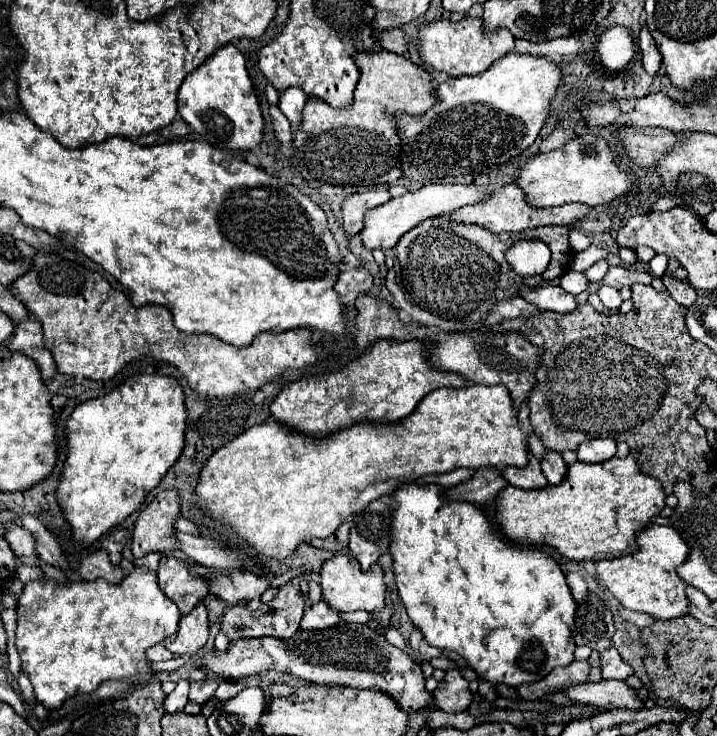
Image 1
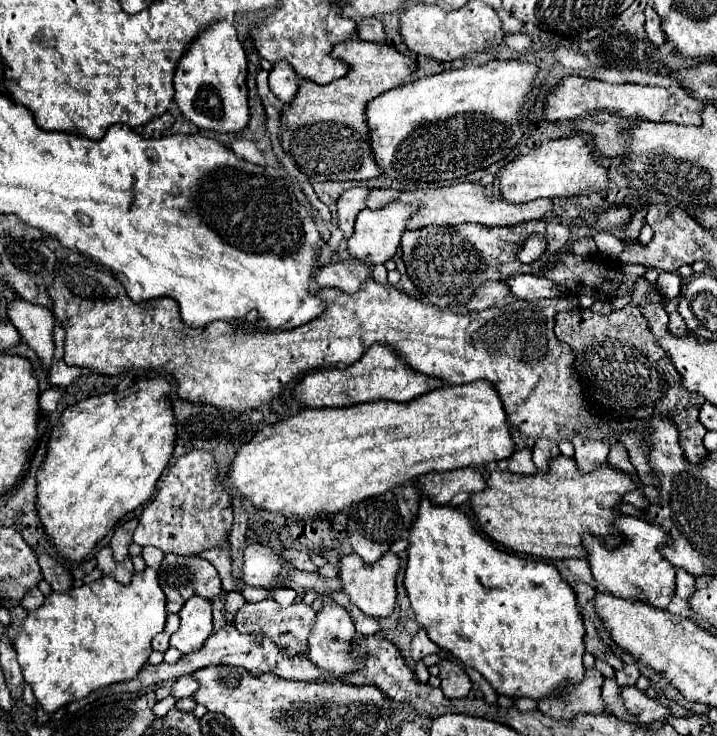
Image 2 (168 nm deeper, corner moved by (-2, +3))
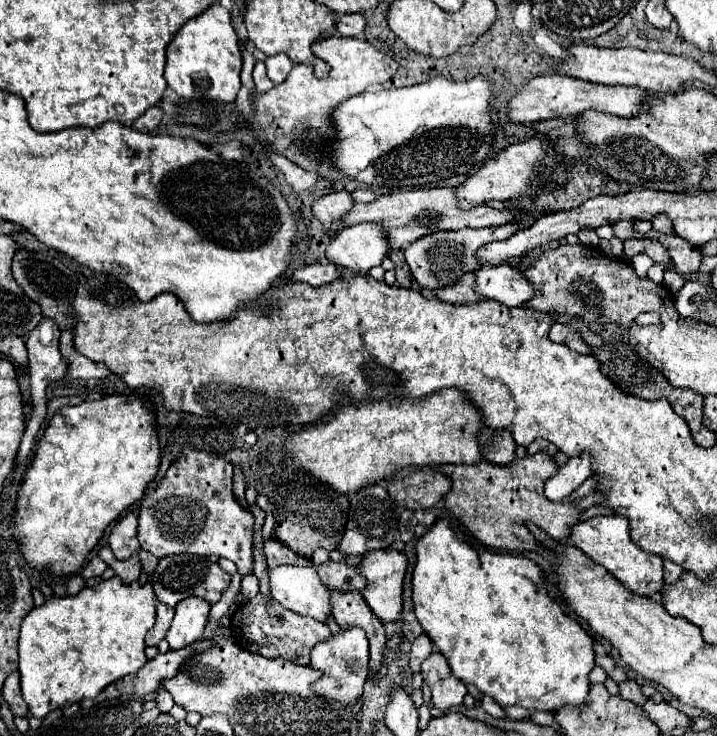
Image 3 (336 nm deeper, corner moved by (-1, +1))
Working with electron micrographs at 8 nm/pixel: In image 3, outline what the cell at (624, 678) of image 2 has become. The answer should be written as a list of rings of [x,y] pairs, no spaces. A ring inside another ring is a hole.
[[[625,680],[625,682],[621,682],[619,684],[619,696],[623,696],[625,700],[631,700],[631,702],[635,702],[635,704],[645,704],[645,696],[641,694],[641,690],[639,690],[639,686],[637,686],[637,682],[635,680]]]

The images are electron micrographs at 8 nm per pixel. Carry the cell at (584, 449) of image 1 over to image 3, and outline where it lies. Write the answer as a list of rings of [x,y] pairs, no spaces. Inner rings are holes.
[[[581,452],[579,456],[569,458],[569,462],[559,468],[557,476],[545,482],[545,496],[549,500],[563,500],[589,476],[593,476],[593,456],[591,452]]]

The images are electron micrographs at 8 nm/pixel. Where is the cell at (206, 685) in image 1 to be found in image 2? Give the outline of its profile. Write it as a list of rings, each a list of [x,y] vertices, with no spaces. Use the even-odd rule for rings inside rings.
[[[186,674],[186,676],[180,676],[180,678],[174,680],[170,696],[174,696],[174,698],[188,698],[188,696],[192,696],[196,692],[196,688],[198,688],[198,684],[194,682],[194,678]]]

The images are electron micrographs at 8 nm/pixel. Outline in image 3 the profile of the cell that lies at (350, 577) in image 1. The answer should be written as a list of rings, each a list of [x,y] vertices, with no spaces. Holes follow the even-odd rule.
[[[395,548],[377,550],[373,554],[365,554],[361,564],[357,566],[361,576],[367,580],[365,588],[361,590],[367,606],[381,622],[395,622],[401,616],[401,594],[403,594],[403,576],[407,568],[407,558],[403,552],[397,552]]]

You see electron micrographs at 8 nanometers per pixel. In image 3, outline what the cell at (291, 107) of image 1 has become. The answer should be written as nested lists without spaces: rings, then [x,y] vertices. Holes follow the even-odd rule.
[[[275,54],[275,56],[269,56],[265,60],[267,64],[267,76],[271,78],[273,84],[283,84],[283,80],[287,78],[287,74],[291,72],[293,68],[293,62],[289,60],[287,54]]]

